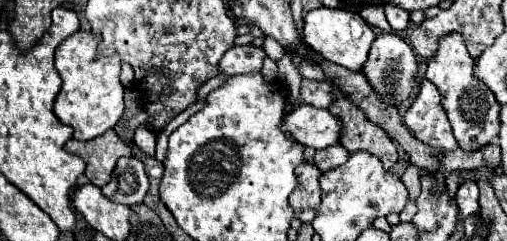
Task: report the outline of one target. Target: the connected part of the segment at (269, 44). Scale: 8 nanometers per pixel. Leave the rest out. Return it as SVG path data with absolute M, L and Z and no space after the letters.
M266 37L264 39L262 48L265 49L265 53L267 53L267 56L275 62L281 59L286 51L279 42L271 37Z

